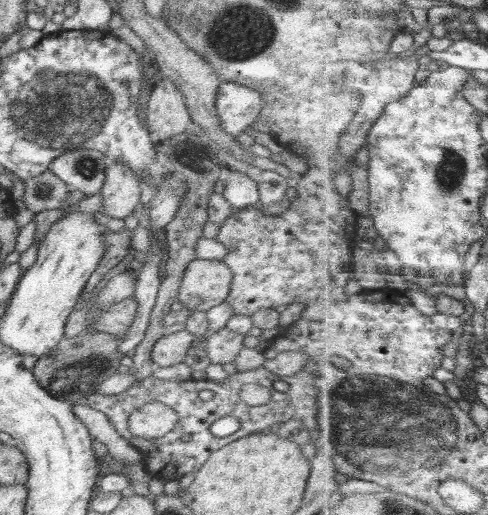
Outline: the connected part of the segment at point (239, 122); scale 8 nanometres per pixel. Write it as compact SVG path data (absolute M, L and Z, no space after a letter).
M231 81L220 83L215 110L221 120L221 130L236 137L247 126L258 125L259 116L266 110L261 94L252 86L243 86Z

